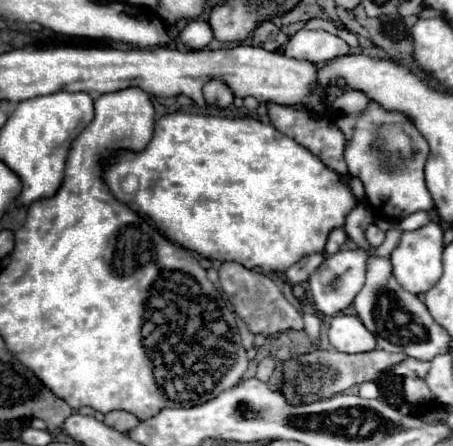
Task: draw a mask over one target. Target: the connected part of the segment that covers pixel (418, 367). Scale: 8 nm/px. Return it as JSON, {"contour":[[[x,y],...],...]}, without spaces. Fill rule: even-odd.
{"contour":[[[408,358],[392,368],[392,372],[398,376],[420,376],[420,374],[426,374],[428,370],[430,370],[430,362],[422,362],[416,358]]]}

